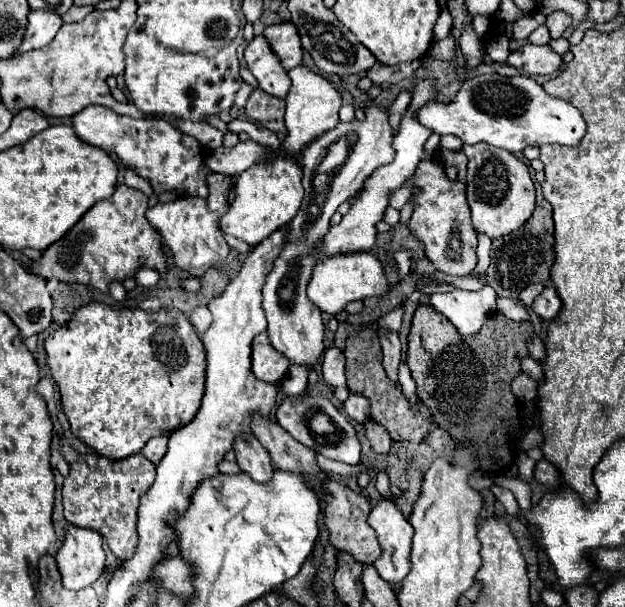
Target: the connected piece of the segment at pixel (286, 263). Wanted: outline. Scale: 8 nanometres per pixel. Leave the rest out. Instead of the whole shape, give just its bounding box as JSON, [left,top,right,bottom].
[262,106,394,370]

